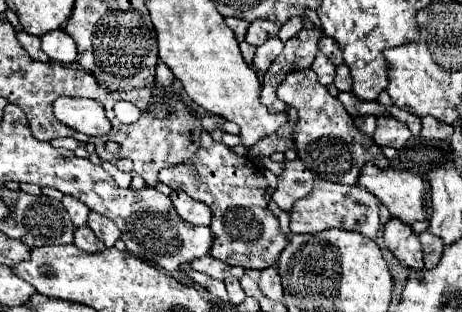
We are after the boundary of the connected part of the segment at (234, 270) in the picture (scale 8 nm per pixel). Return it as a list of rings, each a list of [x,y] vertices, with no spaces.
[[[206,255],[206,257],[200,257],[196,261],[190,263],[194,271],[198,273],[204,273],[204,275],[210,275],[214,279],[226,279],[226,277],[242,277],[244,269],[240,267],[230,267],[218,259],[214,259],[212,255]]]

